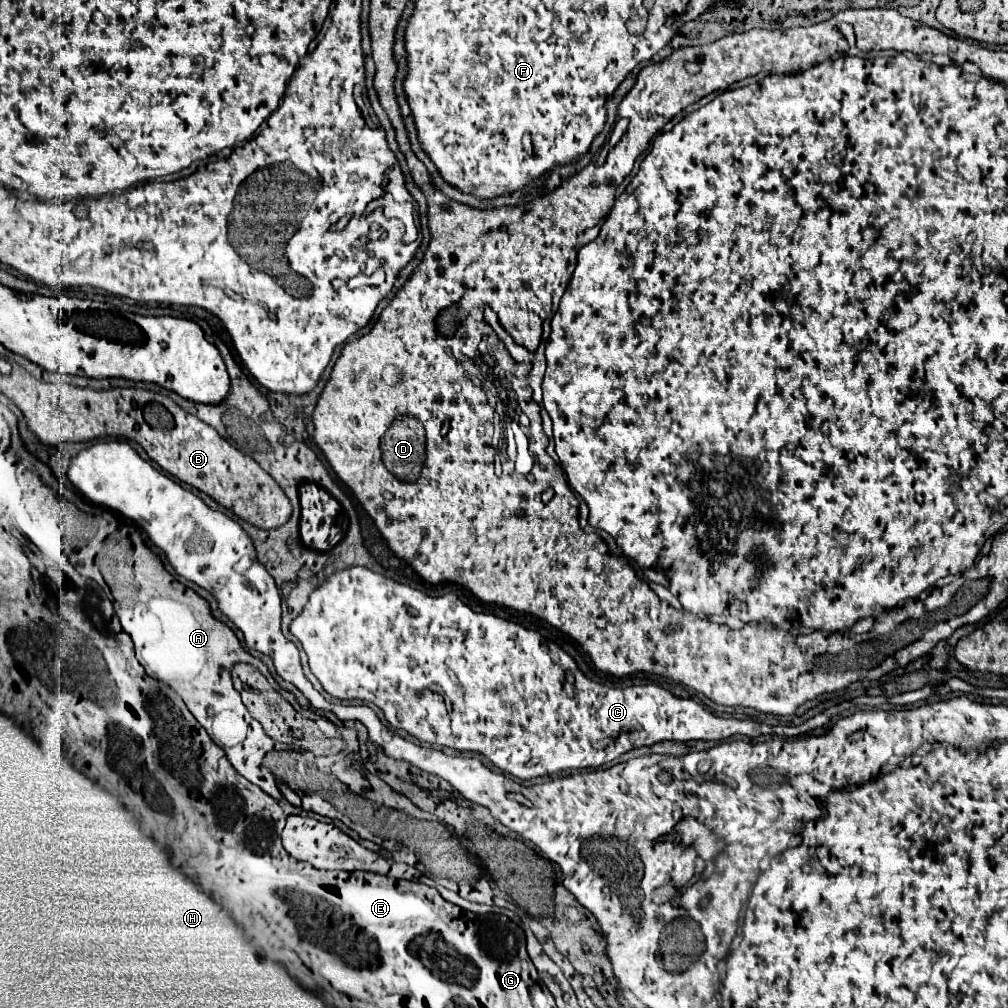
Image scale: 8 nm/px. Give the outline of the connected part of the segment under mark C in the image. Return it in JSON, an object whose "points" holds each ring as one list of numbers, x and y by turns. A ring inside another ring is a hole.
{"points":[[349,567,337,573,331,573,329,577,325,577,321,581,321,585,309,595,307,605,303,607,303,611,293,619,291,623,291,633,301,641,307,657,309,657,309,669,311,673,321,681,323,689,337,699,359,699,359,701,369,701,375,703,383,713,385,719,395,727,395,729,403,729,409,735,413,735,419,741,431,743,431,745,441,745,441,747,449,747,449,749,457,749,457,751,477,751,481,755,485,755,493,765,497,765,501,771,519,777,519,779,533,779,533,777,541,777,541,775,549,775,549,773,557,773,563,769,585,769,585,767,601,767,613,759,617,759,619,755,643,747,643,745,655,745,659,741,691,741,691,739,703,739,703,741,723,741,729,739,733,735,749,735,749,737,759,737,759,735,767,735,767,733,775,733,775,735,784,736,786,738,797,737,804,735,805,725,800,724,801,727,769,727,769,725,761,725,755,721,739,721,739,719,721,719,711,715,709,711,705,711,697,701,693,699,681,699,675,697,673,693,669,693,663,687,657,685,639,685,639,687,625,687,625,689,615,689,615,687,607,687,601,683,591,681,589,677,585,677,575,661,571,657,563,655,563,663,557,659,553,661,551,651,547,647,547,643,543,641,543,637,533,631,533,629,525,629,519,623,513,621,505,621,499,619,495,615,487,615,487,613,475,613,471,607,467,607,455,593,447,593,443,597,429,597,405,583,399,583,395,579,389,579,381,573,375,573,367,567],[565,669,573,669,575,673,575,697,567,697,567,693,563,691,563,675],[431,685,439,685,441,693,449,697,451,701,451,713,445,709,443,705,443,695,435,693,435,691,427,691,425,687]]}

